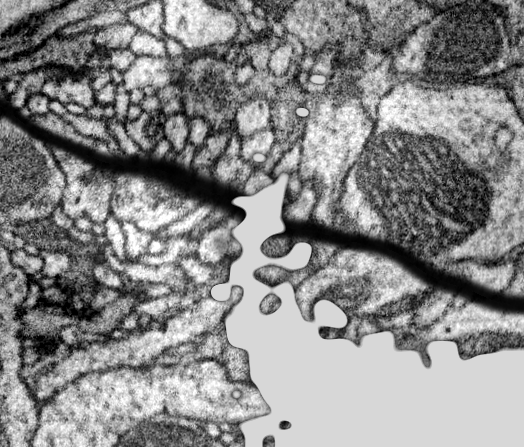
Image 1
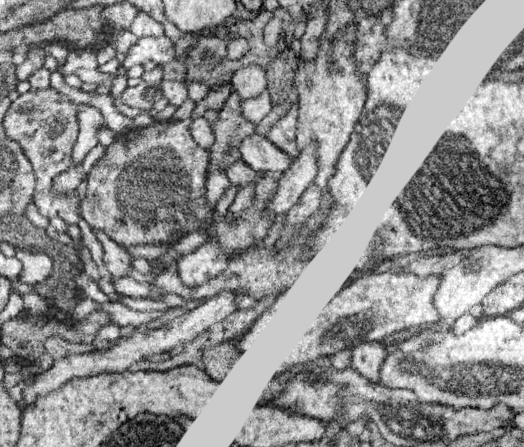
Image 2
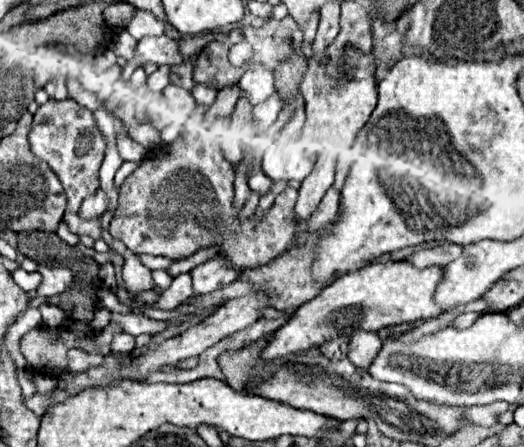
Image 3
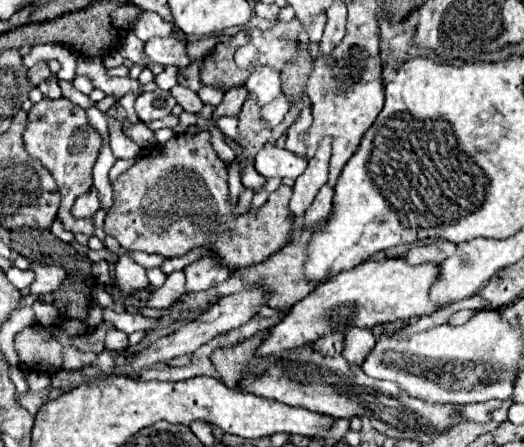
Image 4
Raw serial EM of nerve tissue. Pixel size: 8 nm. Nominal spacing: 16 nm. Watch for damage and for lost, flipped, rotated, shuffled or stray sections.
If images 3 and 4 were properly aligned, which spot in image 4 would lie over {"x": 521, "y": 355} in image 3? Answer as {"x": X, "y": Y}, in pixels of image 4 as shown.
{"x": 515, "y": 353}

